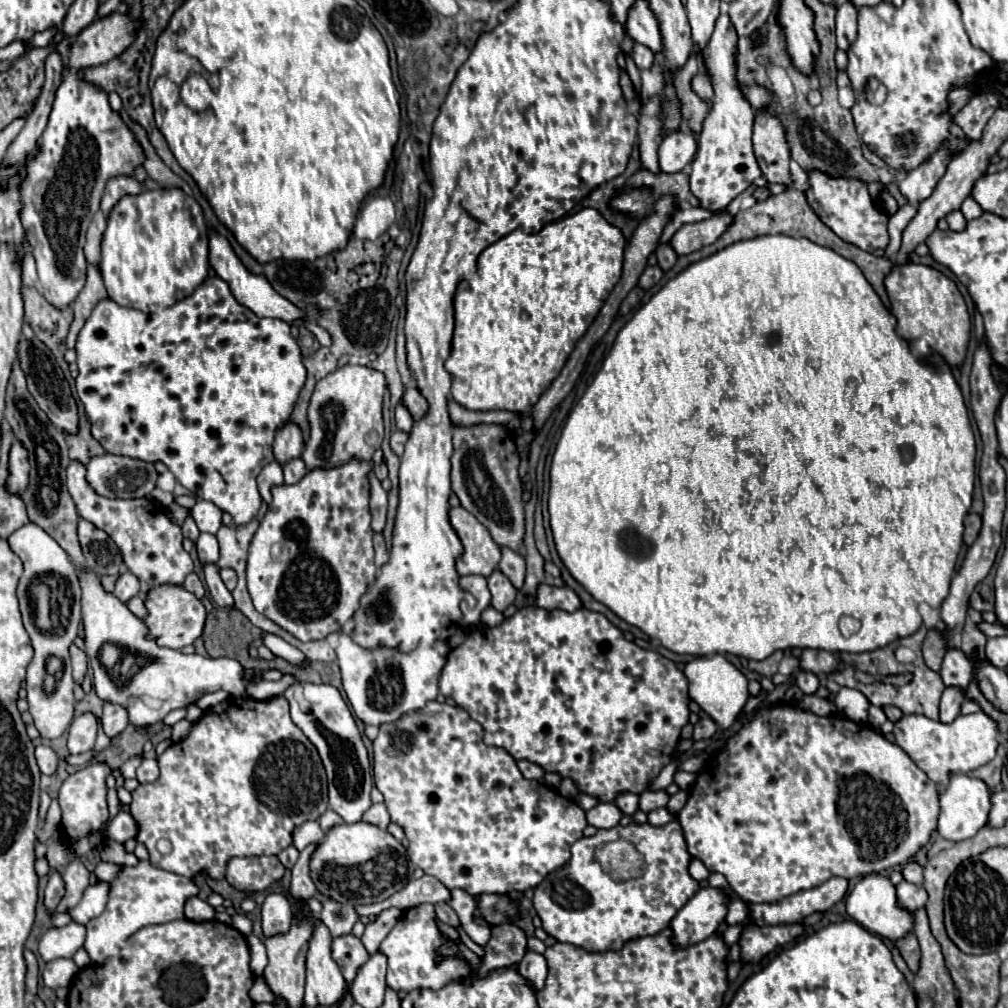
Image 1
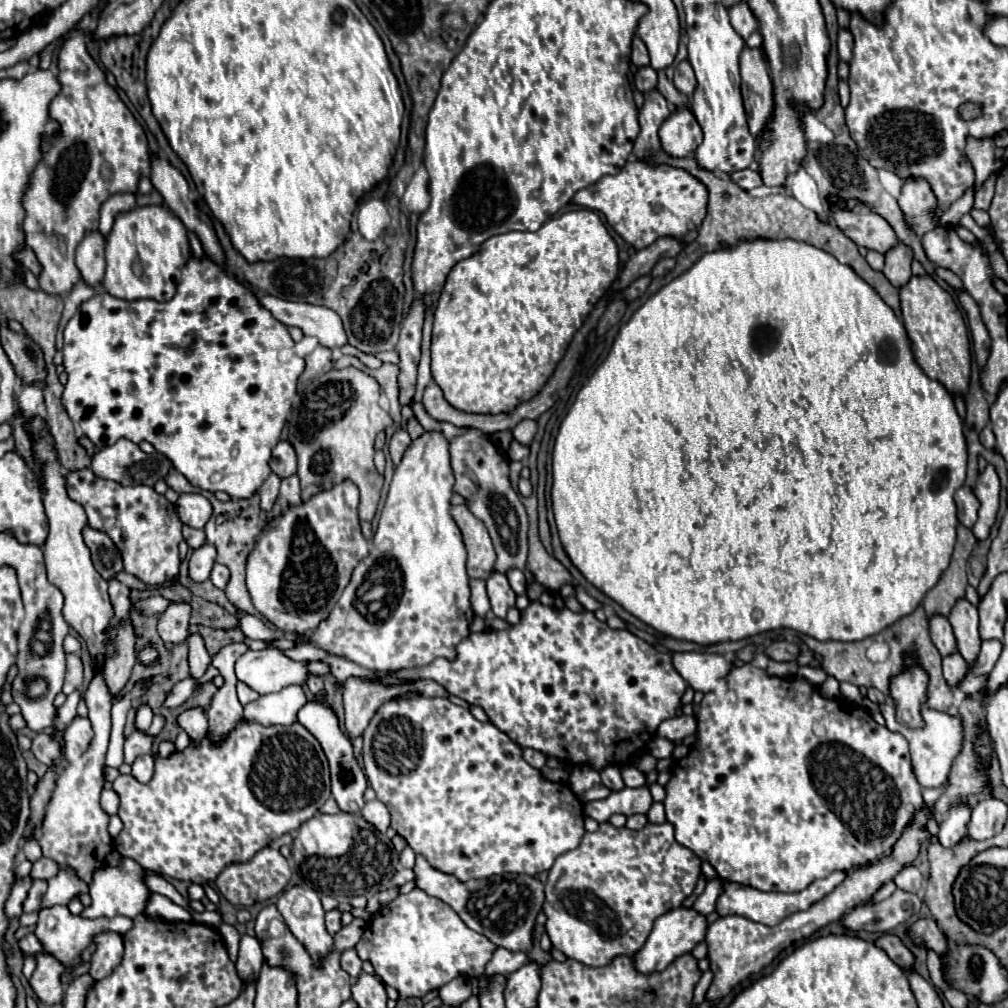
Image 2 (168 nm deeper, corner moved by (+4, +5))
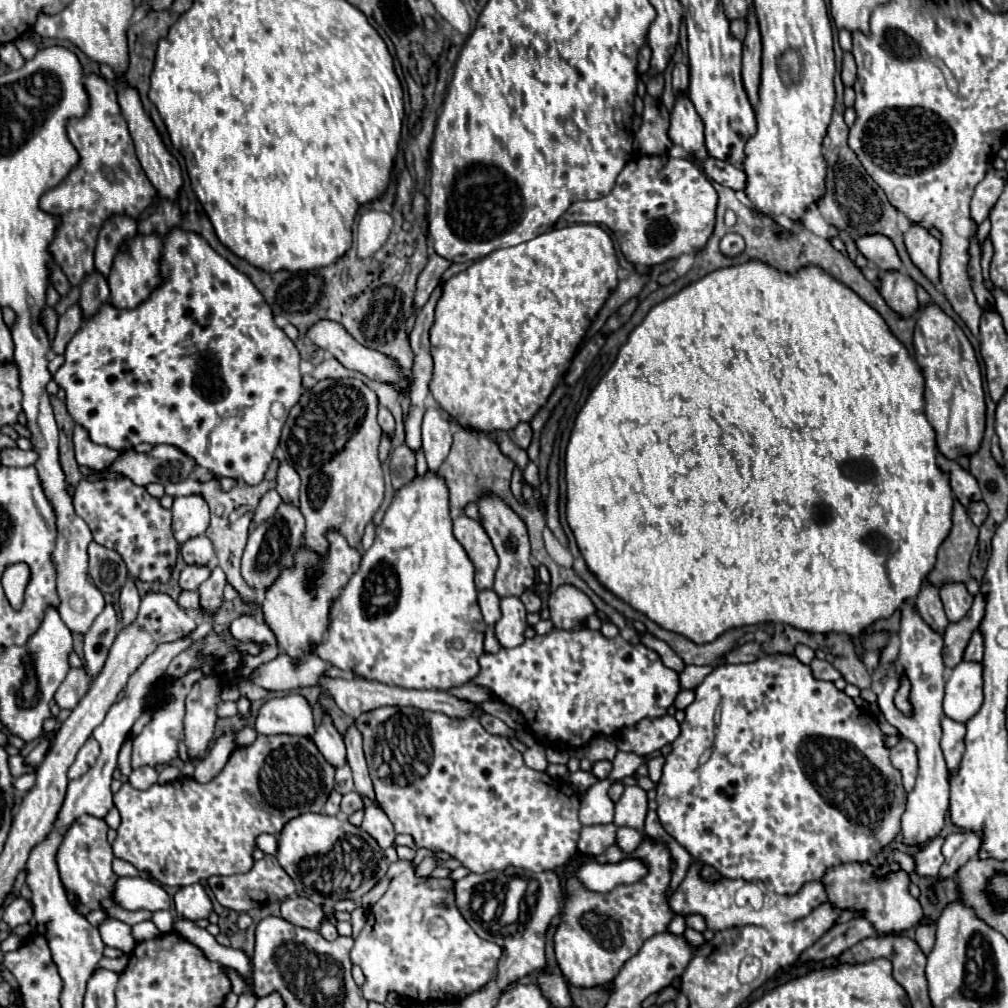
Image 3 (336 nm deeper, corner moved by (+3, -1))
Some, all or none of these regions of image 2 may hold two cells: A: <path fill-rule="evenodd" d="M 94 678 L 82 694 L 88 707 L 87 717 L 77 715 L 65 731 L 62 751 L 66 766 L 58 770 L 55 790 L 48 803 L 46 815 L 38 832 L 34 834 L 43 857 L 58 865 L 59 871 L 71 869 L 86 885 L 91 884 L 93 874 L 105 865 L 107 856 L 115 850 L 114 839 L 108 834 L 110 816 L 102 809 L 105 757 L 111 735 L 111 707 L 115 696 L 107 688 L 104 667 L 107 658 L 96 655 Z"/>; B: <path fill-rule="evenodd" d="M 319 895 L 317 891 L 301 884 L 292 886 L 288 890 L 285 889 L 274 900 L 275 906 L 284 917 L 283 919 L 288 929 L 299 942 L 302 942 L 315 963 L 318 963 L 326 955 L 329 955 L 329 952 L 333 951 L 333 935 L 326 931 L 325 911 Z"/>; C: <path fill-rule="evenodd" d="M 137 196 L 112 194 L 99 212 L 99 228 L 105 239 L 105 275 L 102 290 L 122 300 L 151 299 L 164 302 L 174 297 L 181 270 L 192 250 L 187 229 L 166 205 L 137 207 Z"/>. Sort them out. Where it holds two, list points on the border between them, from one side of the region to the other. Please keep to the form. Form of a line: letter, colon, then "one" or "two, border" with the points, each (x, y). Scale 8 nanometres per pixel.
A: two, border (87, 716), (93, 731), (89, 746), (77, 759), (66, 764)
B: one
C: two, border (136, 207), (120, 213), (113, 220), (111, 230), (105, 239)

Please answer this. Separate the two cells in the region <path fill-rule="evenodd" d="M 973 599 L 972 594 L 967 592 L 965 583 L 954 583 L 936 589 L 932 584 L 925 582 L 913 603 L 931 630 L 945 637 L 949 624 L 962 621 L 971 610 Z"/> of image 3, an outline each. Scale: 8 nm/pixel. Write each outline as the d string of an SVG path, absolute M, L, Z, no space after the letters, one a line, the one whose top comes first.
M925 582L923 589L913 603L916 605L918 614L931 627L931 630L938 632L941 637L945 637L945 632L950 623L947 615L945 615L940 589L936 589L932 584Z
M965 583L945 585L940 589L940 597L949 623L962 621L971 610L974 597L967 592Z

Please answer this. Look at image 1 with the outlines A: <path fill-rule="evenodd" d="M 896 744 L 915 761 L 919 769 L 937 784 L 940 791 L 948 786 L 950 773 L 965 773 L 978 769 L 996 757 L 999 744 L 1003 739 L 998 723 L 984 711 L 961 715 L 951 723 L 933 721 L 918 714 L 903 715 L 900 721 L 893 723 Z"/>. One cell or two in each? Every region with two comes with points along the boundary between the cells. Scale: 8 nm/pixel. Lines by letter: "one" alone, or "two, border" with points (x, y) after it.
A: one

